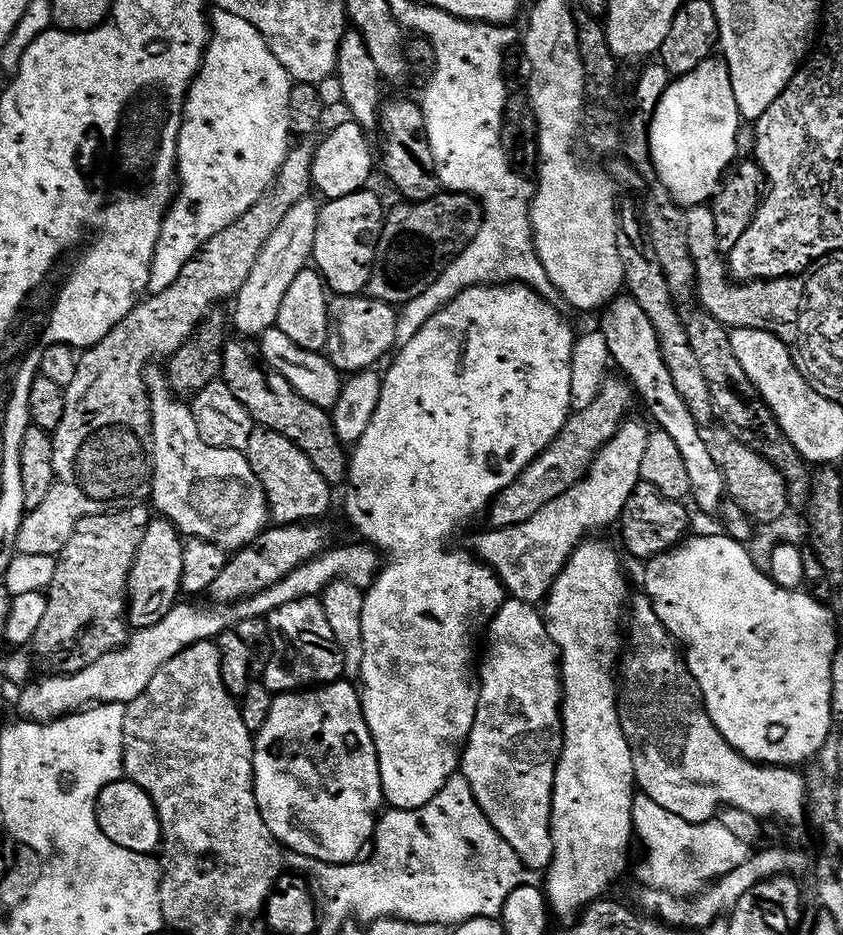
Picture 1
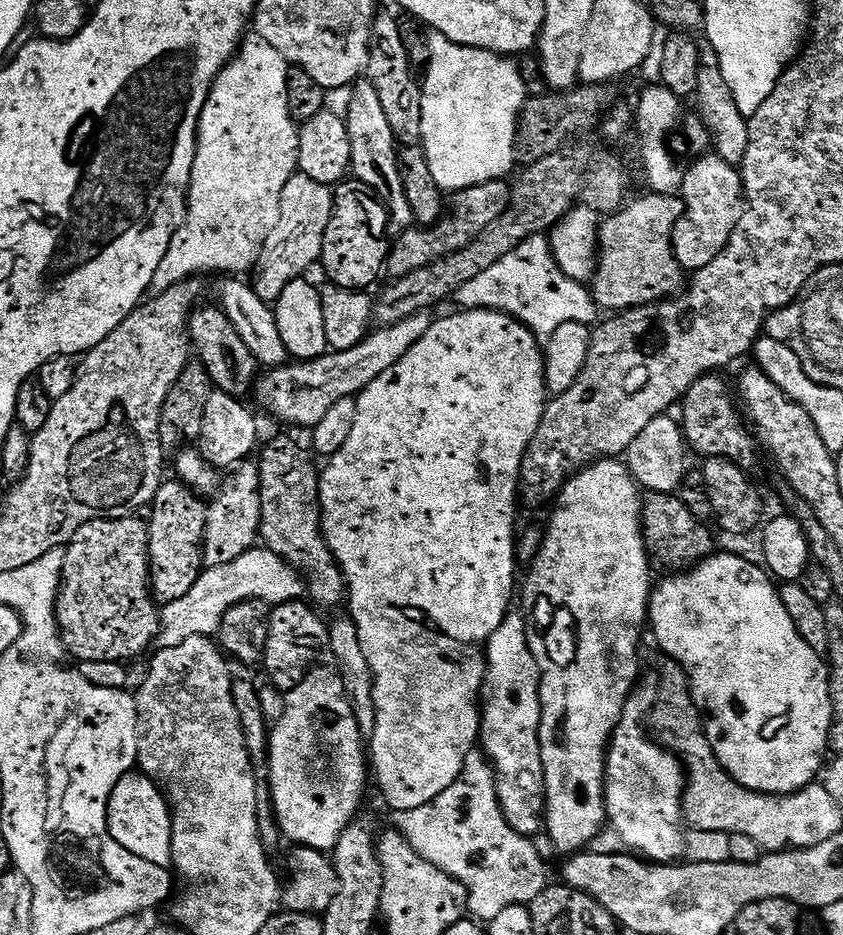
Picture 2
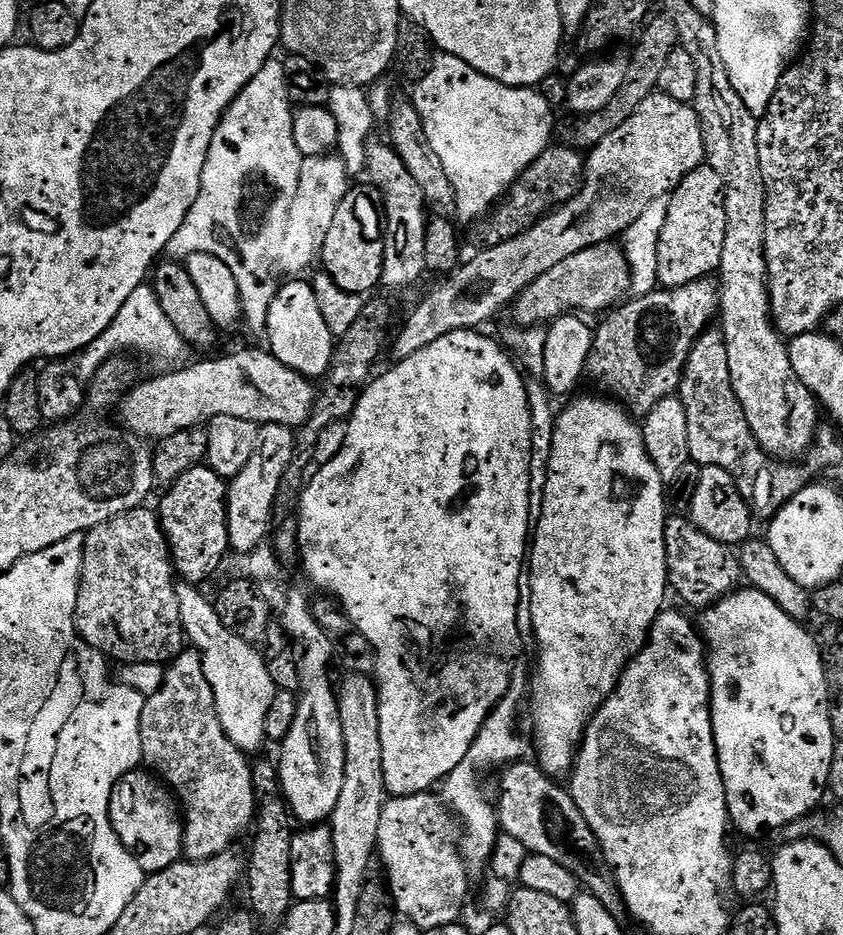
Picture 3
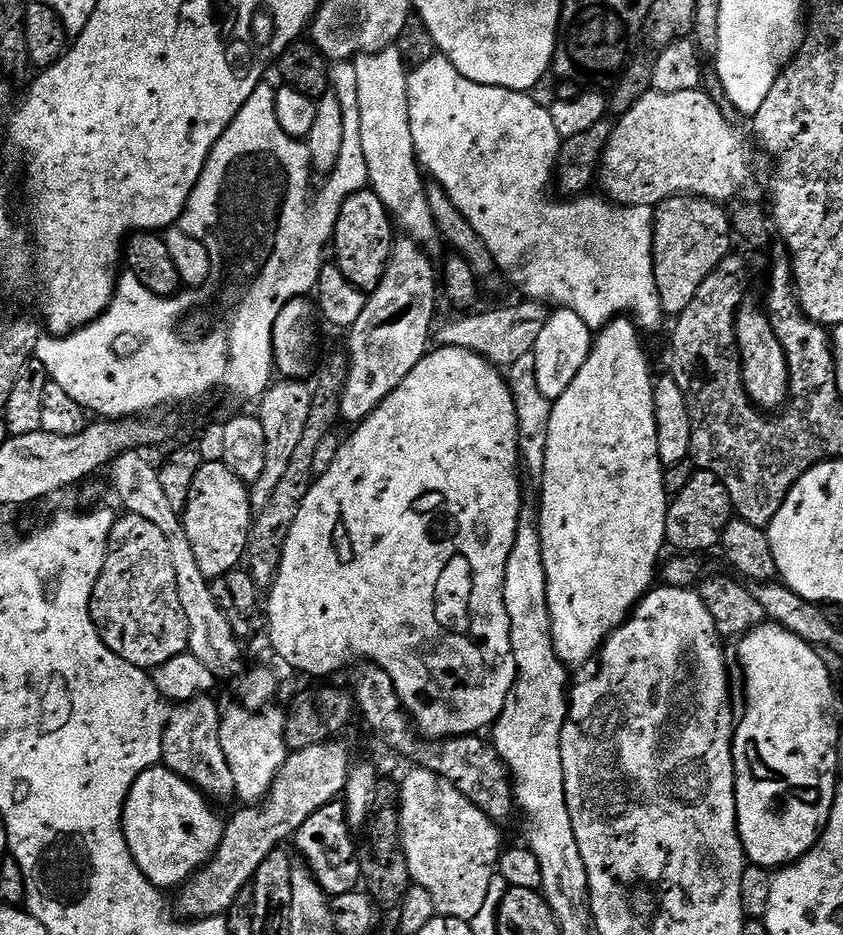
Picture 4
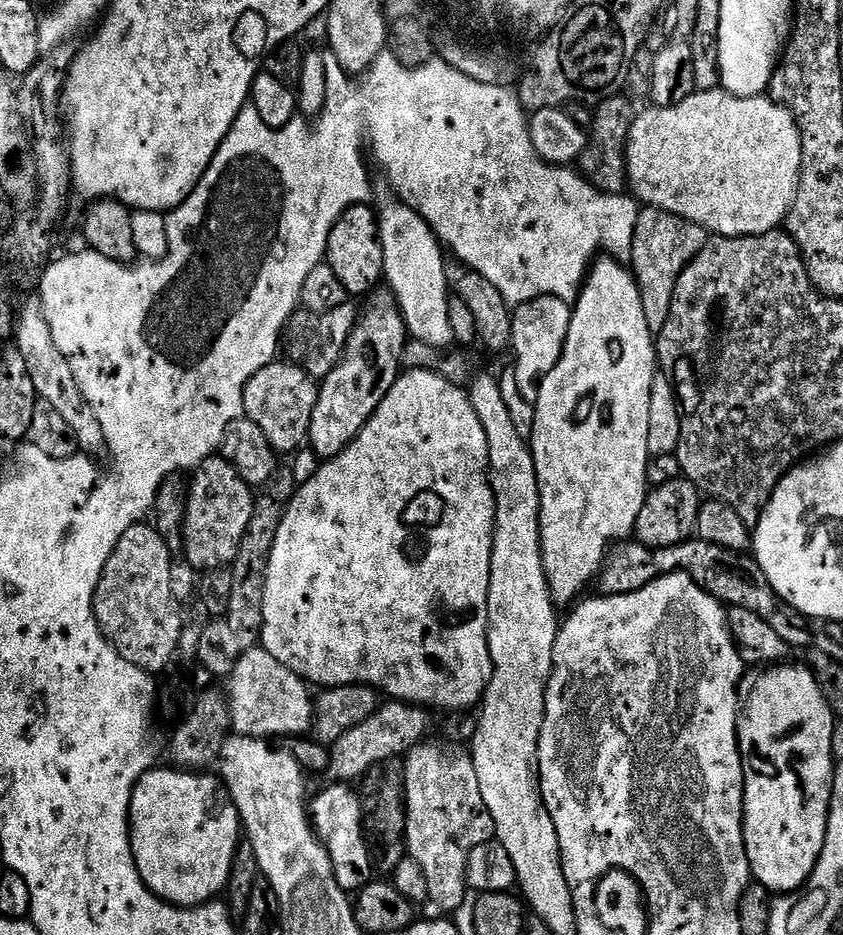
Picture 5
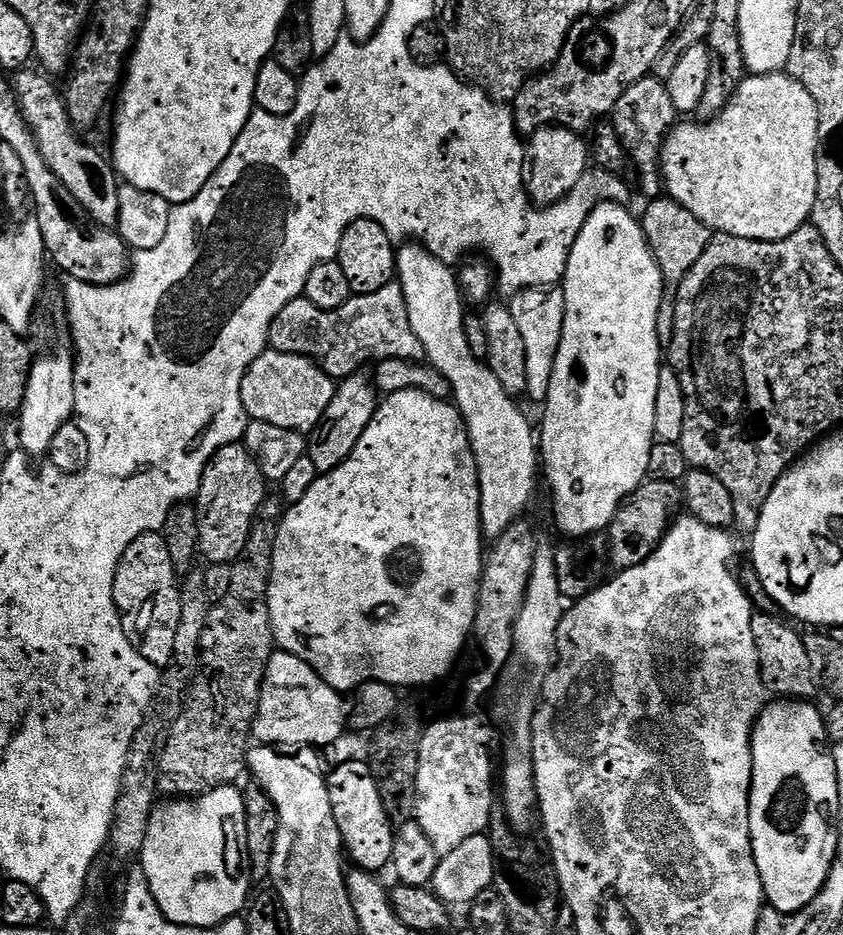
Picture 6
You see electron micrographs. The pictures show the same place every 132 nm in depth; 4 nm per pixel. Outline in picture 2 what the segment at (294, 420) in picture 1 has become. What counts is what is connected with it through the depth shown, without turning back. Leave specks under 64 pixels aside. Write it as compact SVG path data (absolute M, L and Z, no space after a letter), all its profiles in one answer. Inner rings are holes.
M197 307L188 323L195 355L199 362L204 364L212 383L219 391L237 398L247 397L247 392L249 395L253 391L258 380L258 365L254 354L250 354L250 346L246 346L246 342L242 342L238 330L234 330L234 326L229 322L223 307L204 307Z

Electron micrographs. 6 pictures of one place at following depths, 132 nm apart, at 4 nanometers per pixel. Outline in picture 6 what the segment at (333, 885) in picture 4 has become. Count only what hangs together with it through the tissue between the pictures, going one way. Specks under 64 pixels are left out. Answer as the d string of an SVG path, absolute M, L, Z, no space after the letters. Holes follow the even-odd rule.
M363 759L348 760L340 764L332 773L327 773L328 793L330 794L330 806L334 806L334 822L338 822L340 831L340 843L347 859L352 860L357 869L362 872L380 874L383 868L387 869L392 862L394 854L394 824L391 824L390 813L386 806L382 806L382 794L378 794L378 782L374 778L372 768Z

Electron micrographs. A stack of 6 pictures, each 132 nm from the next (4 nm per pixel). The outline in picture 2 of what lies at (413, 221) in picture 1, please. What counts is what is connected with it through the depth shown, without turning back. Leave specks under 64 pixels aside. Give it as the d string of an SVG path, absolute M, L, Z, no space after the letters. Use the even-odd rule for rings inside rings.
M507 179L485 180L478 186L464 188L461 192L455 193L451 197L446 214L440 217L439 224L431 231L420 226L411 227L408 236L402 237L397 244L395 241L391 245L386 265L387 271L389 273L392 271L392 276L396 278L414 274L415 271L430 266L436 260L470 246L495 219L502 218L511 200L512 188Z

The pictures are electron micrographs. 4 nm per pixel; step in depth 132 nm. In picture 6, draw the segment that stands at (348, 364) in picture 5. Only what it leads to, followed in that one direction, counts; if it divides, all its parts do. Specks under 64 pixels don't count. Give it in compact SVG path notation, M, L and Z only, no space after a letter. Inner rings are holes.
M364 374L339 381L330 406L326 406L326 414L316 423L306 440L306 454L310 462L314 462L317 473L334 470L342 462L346 462L346 458L350 458L354 446L358 446L358 438L362 438L366 426L370 426L374 418L377 403L378 393L373 381L369 377L367 380Z

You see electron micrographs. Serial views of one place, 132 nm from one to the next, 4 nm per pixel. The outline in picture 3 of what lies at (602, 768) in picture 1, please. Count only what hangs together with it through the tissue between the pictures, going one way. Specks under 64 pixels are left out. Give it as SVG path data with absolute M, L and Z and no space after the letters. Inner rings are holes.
M584 396L581 400L576 400L560 417L556 420L556 433L552 436L552 453L548 456L548 477L544 480L544 501L539 501L538 504L538 519L534 524L534 539L530 544L530 576L532 572L532 601L527 601L526 612L532 615L532 632L536 635L536 648L540 651L540 676L544 679L544 692L548 697L545 698L544 713L540 716L540 721L537 722L536 728L536 744L534 740L534 752L540 755L538 758L538 765L541 771L551 778L560 778L560 775L567 773L573 767L576 759L576 753L580 750L580 744L584 741L584 732L588 729L588 724L596 716L596 712L604 705L608 695L612 693L618 686L620 675L623 674L624 669L628 667L634 653L639 649L640 645L644 643L649 630L652 629L652 624L660 617L660 613L665 611L666 604L664 604L664 595L669 595L670 585L668 583L668 563L666 562L666 542L664 541L664 521L666 519L666 511L664 512L664 504L666 508L666 481L660 477L658 470L654 466L654 462L650 462L648 451L644 445L644 433L641 425L615 399L603 398L599 400L596 396Z

